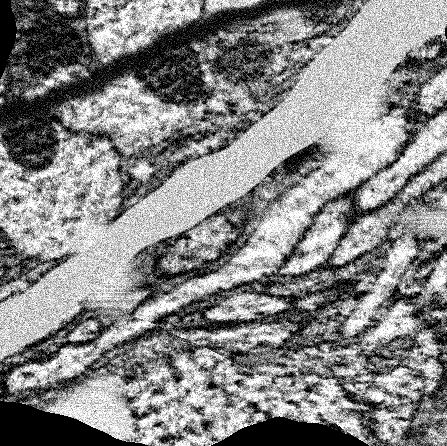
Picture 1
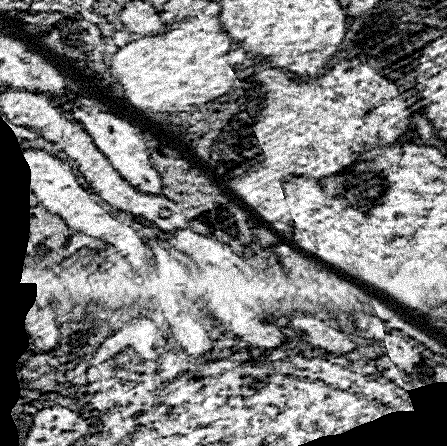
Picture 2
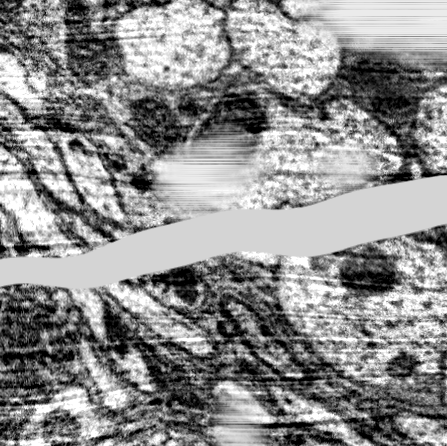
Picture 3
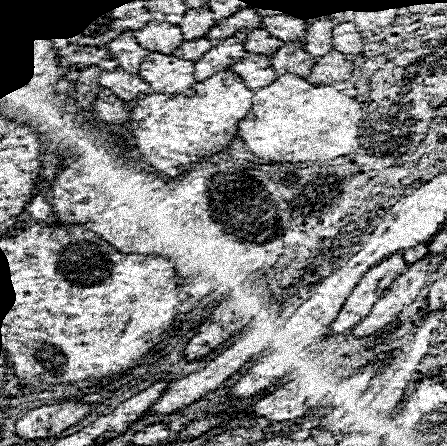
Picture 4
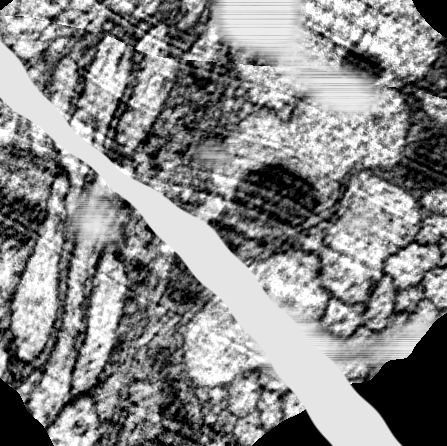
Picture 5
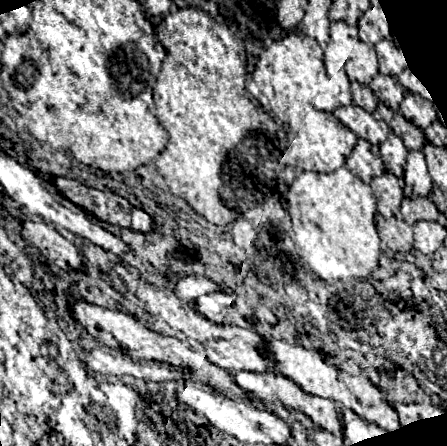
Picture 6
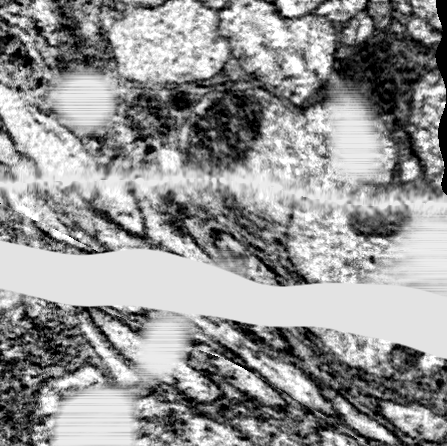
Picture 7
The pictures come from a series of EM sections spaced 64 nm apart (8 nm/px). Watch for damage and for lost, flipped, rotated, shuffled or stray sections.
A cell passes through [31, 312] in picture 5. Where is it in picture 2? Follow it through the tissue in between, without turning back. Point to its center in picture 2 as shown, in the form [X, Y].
[56, 188]

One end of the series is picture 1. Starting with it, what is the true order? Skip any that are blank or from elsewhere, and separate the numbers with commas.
1, 4, 7, 6, 3, 2, 5

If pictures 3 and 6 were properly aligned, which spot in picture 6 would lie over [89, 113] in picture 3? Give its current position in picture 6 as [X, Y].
[299, 328]

